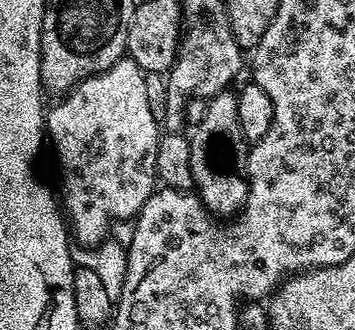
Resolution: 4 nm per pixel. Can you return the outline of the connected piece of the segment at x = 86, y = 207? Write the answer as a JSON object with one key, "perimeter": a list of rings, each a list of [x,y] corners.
{"perimeter":[[[130,58],[120,60],[104,72],[79,80],[72,89],[63,93],[56,105],[46,112],[46,136],[56,147],[56,160],[60,163],[60,180],[64,183],[62,208],[70,221],[70,232],[84,246],[96,246],[109,235],[108,227],[115,220],[128,220],[139,216],[144,204],[158,187],[156,155],[162,128],[150,114],[146,98],[146,73]]]}

